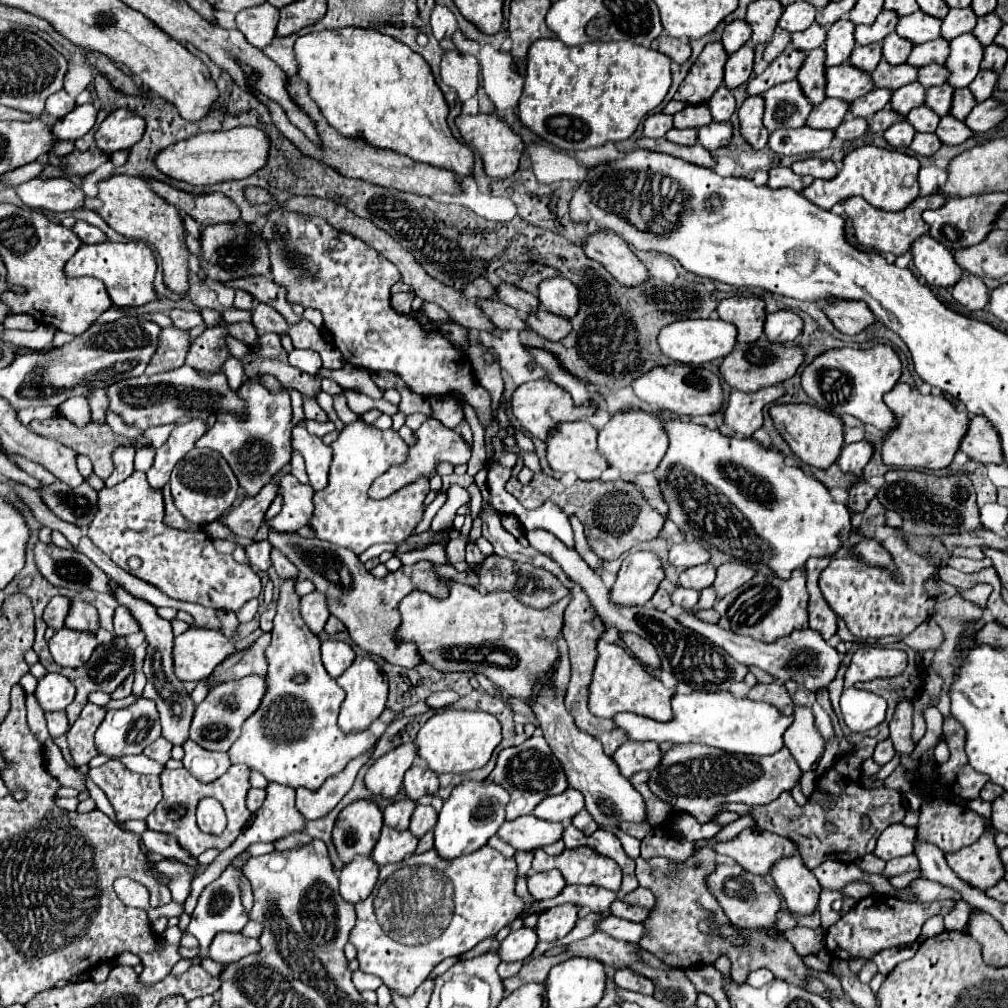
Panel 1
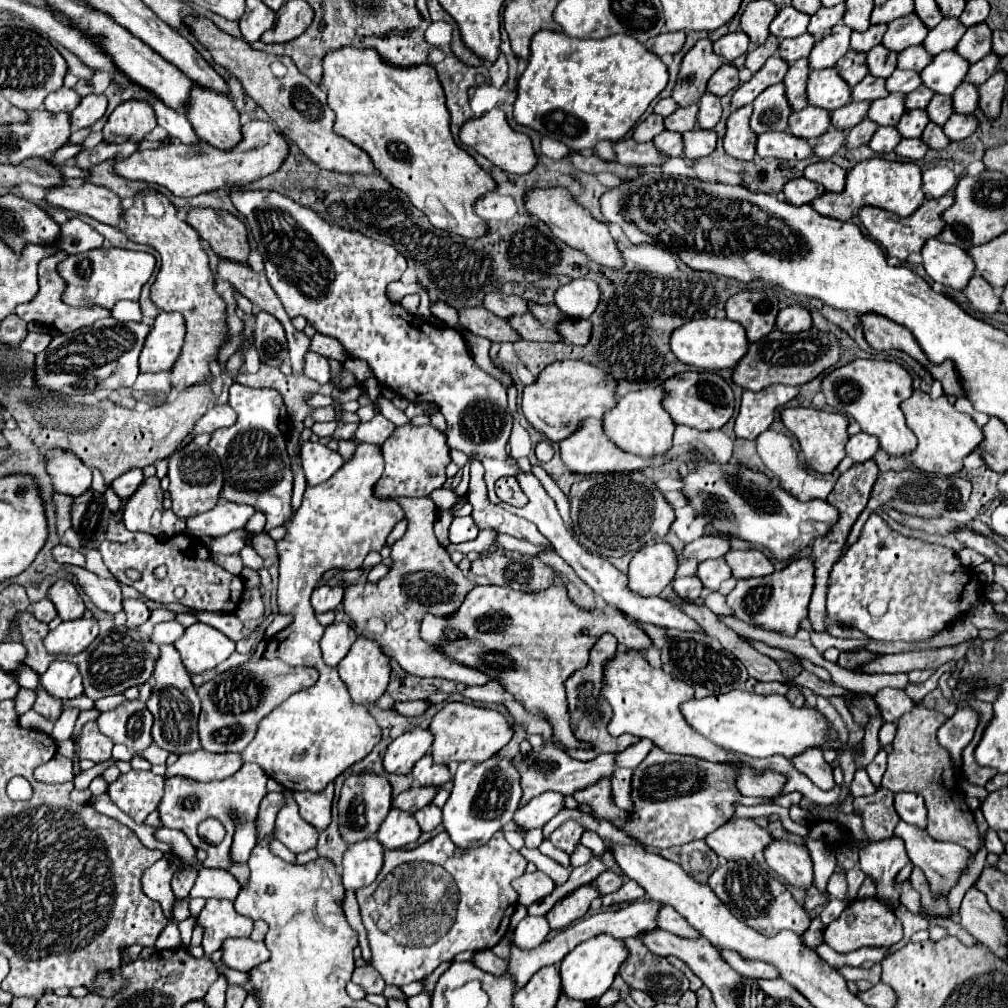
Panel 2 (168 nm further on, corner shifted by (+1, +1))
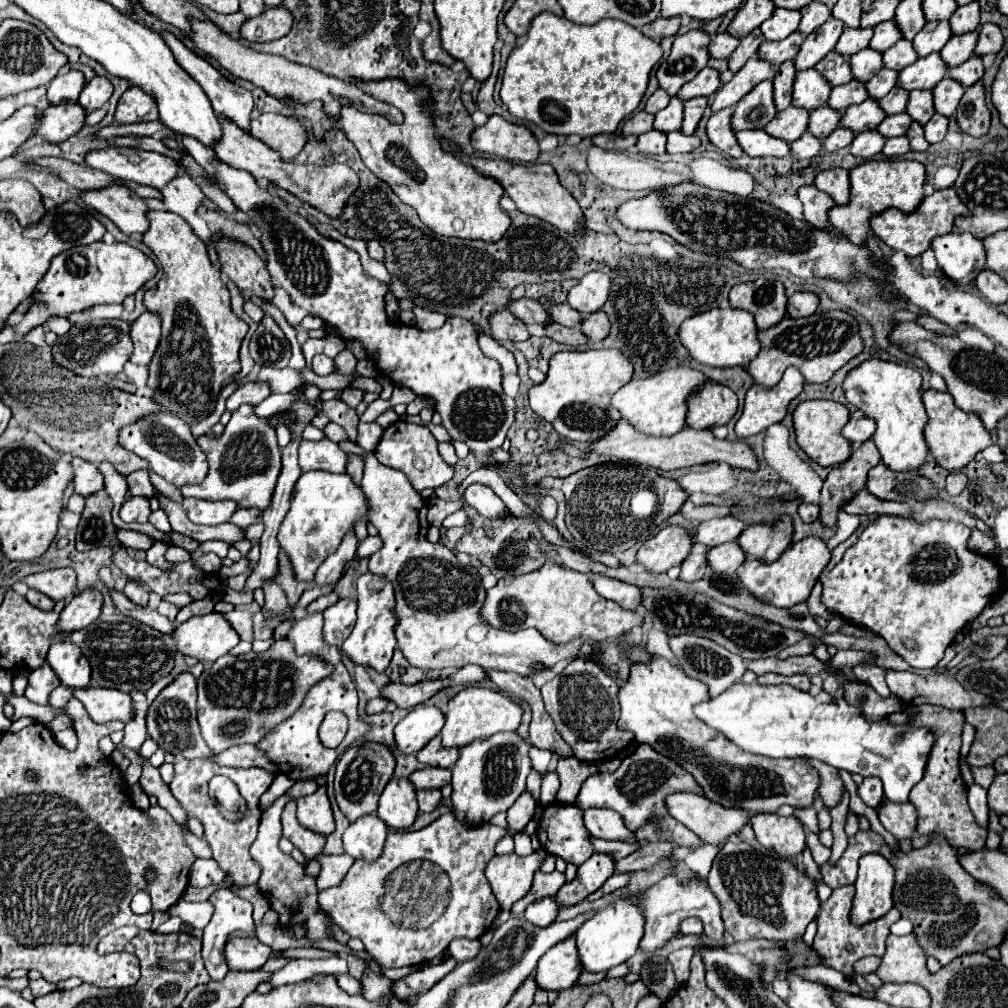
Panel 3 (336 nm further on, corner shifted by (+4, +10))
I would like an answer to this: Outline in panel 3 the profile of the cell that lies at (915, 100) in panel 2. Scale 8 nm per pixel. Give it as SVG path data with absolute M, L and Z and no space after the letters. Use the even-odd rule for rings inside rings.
M893 88L893 92L889 92L887 96L883 96L879 100L879 108L891 116L891 114L899 114L905 110L905 100L907 100L907 92L903 88Z

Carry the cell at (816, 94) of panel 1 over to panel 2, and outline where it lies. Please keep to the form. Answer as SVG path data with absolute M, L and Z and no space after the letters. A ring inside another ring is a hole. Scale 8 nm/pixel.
M800 59L800 61L794 61L784 77L784 85L786 85L786 95L788 95L788 101L792 105L794 111L800 111L808 105L806 97L806 87L808 87L808 73L810 73L810 67L808 67L808 59Z

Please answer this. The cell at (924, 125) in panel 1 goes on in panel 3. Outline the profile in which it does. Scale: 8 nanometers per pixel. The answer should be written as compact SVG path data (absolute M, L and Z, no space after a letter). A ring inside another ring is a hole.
M905 112L897 114L897 116L887 116L879 126L877 126L877 132L883 136L883 138L893 138L893 136L903 136L909 126L911 126L913 120L909 120L909 116L905 116Z

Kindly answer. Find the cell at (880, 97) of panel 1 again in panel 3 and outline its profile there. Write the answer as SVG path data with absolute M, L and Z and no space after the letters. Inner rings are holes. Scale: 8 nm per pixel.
M821 106L821 108L813 110L813 112L809 112L809 126L807 126L807 130L815 138L823 140L837 128L839 120L841 120L839 112L833 112L829 106Z

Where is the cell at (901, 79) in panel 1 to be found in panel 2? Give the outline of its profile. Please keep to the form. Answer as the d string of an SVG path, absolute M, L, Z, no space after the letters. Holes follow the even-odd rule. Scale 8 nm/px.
M866 75L858 85L852 87L852 101L876 101L886 97L890 91L886 89L886 79Z

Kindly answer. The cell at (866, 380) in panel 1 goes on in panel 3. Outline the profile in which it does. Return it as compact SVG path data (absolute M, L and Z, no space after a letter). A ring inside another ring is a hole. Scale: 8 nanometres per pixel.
M871 358L849 372L843 390L851 404L875 418L877 432L873 434L873 442L881 460L893 472L917 472L927 462L929 446L923 438L923 428L929 416L921 402L921 374L915 368Z

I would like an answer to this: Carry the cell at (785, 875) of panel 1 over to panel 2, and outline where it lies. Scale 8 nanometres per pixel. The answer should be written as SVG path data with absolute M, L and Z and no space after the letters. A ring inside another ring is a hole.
M776 839L772 841L772 845L768 845L768 849L764 851L764 857L766 857L766 863L790 885L800 889L812 887L814 883L812 859L806 847L798 847Z

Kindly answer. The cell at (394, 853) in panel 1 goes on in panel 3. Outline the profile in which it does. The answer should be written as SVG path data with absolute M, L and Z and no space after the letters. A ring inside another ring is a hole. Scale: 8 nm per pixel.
M391 778L379 798L377 816L393 830L407 830L417 816L415 786L409 778Z

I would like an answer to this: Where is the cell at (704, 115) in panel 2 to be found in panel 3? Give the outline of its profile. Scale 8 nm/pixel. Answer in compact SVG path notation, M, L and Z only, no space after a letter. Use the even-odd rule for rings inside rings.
M693 98L693 100L685 102L681 132L685 132L687 136L693 134L695 128L697 128L697 122L701 120L701 114L703 114L705 108L707 108L707 98Z

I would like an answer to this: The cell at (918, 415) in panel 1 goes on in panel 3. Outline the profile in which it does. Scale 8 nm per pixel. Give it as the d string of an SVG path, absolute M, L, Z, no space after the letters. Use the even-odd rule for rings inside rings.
M927 390L927 392L923 392L923 404L925 404L927 416L929 416L929 424L925 426L925 440L931 448L933 458L937 460L937 464L941 468L961 470L981 450L985 450L987 446L993 444L993 438L985 430L979 416L973 414L973 412L963 412L961 408L957 408L955 402L953 402L953 396L949 392L941 394L941 392L935 392L935 390Z

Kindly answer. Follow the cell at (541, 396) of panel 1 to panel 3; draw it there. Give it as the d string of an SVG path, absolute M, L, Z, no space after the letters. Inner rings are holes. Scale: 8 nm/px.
M621 350L557 352L549 362L545 382L529 390L531 410L547 420L563 438L591 444L609 434L621 420L619 410L611 406L611 396L625 386L631 376L633 364Z

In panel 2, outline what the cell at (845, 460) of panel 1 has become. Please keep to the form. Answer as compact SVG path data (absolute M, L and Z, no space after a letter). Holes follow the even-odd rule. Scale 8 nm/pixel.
M858 433L854 437L848 439L846 443L846 455L854 461L854 463L864 463L868 459L874 457L874 453L878 451L878 441L876 437L868 435L868 433Z

